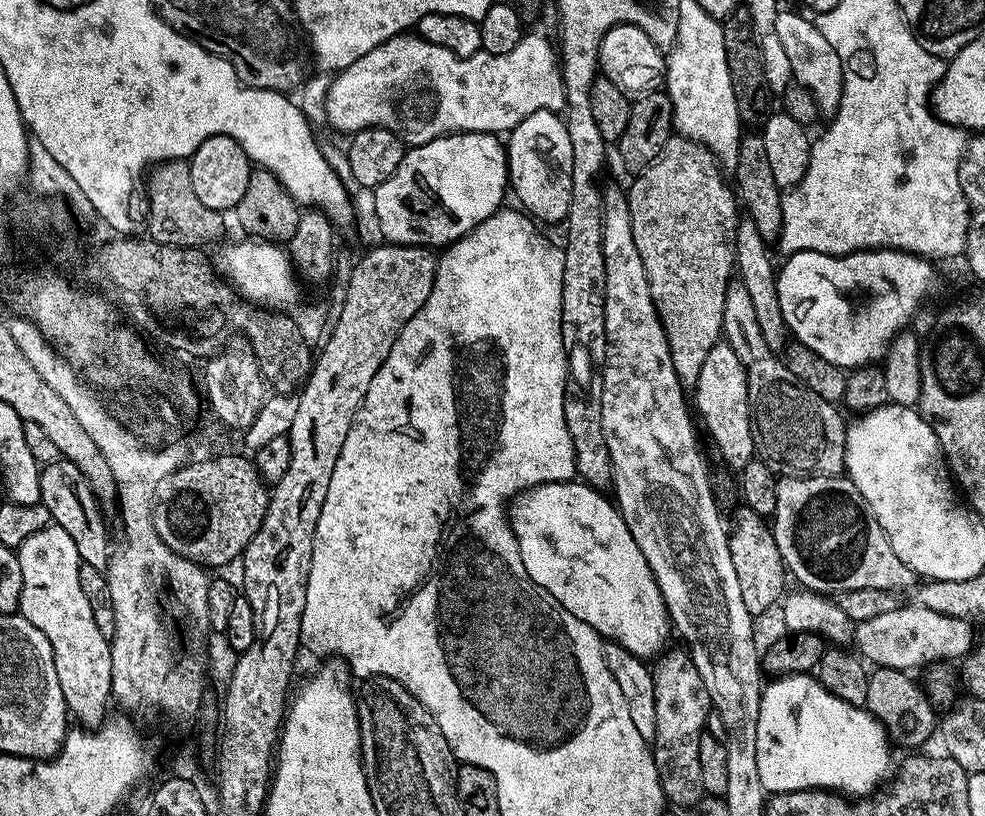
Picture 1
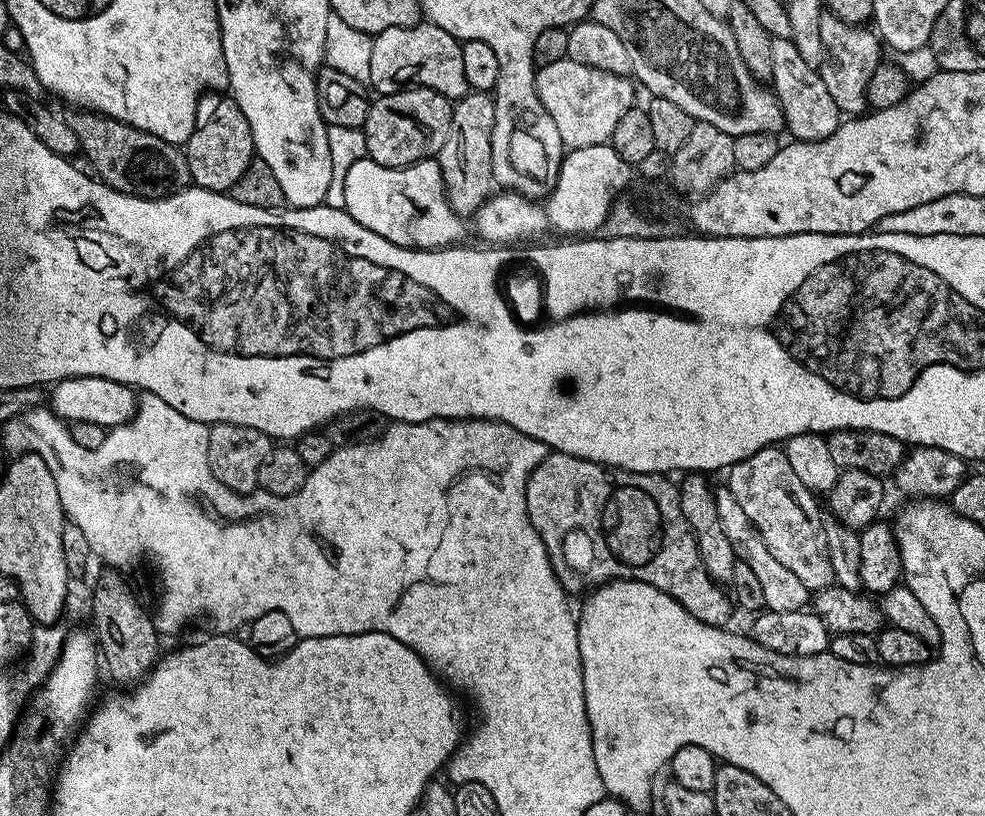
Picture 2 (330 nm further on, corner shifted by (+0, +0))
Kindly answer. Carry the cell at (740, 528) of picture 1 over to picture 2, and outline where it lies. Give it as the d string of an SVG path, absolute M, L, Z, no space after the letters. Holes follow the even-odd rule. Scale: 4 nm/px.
M549 451L548 456L542 462L538 462L538 466L530 474L530 478L526 482L526 510L530 514L530 522L538 530L538 534L546 546L546 554L550 558L550 566L558 578L558 582L564 587L565 592L575 594L575 592L585 591L584 593L587 593L599 585L610 583L611 580L637 580L638 582L646 582L650 586L670 594L670 598L674 598L683 608L690 610L690 614L694 614L694 618L698 618L698 622L706 622L707 624L715 624L717 626L727 625L729 623L727 620L731 618L732 610L734 611L733 597L727 591L724 593L720 589L723 587L706 570L706 566L698 554L698 546L696 545L694 534L682 514L680 489L675 483L671 484L668 480L671 479L664 474L624 472L620 468L607 468L604 464L595 464L589 460L574 458L570 454Z

